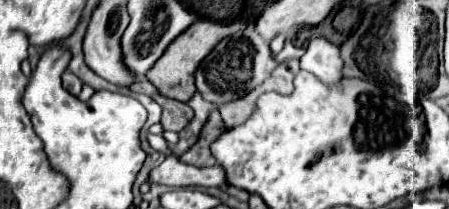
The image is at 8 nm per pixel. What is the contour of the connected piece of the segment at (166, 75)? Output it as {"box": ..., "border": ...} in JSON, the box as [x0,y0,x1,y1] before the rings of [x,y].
{"box":[147,21,221,101],"border":[[[197,21],[191,25],[185,33],[181,33],[165,51],[165,55],[147,71],[147,79],[159,89],[161,95],[177,99],[177,101],[189,101],[195,95],[195,83],[193,73],[199,67],[199,63],[213,51],[213,47],[221,41],[221,25],[213,21]]]}

